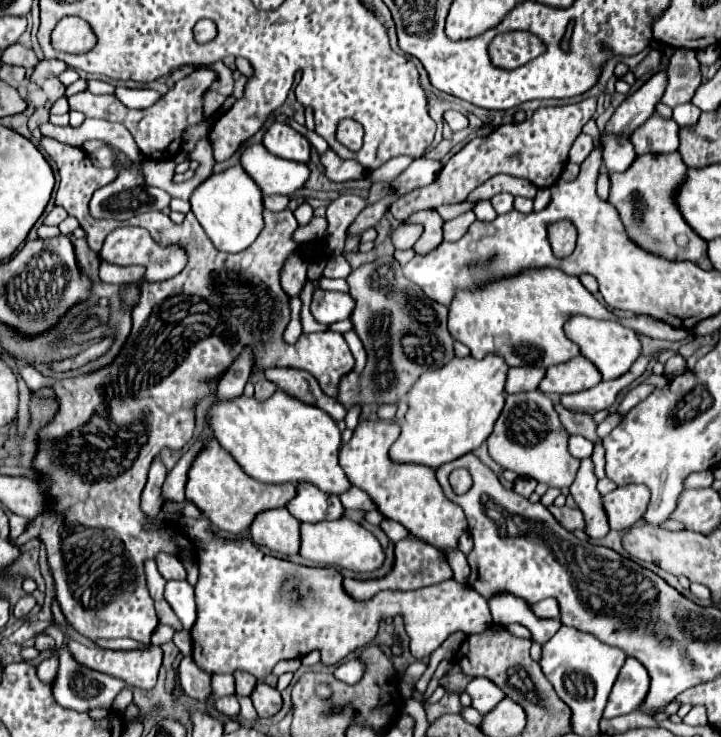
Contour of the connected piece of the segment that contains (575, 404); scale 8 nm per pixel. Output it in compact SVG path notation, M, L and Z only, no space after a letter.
M641 355L629 373L625 373L623 377L617 377L613 381L601 381L599 385L587 389L587 391L581 391L581 393L571 393L571 395L563 395L561 397L561 403L563 407L567 407L569 411L573 413L597 413L601 409L607 409L615 403L615 395L627 387L631 381L635 381L639 375L643 375L647 363L651 361L651 356Z

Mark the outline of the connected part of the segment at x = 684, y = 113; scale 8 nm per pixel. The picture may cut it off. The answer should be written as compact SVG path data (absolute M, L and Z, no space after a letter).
M685 103L673 109L673 119L679 127L687 127L687 125L695 125L697 119L701 115L701 109L695 107L693 103Z

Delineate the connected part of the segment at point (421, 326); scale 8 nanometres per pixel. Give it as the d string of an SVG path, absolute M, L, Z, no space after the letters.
M377 257L351 271L349 295L355 299L351 313L353 331L365 345L367 365L361 375L349 373L339 385L339 401L349 411L353 405L399 403L419 375L447 365L453 357L453 337L447 331L449 309L429 299L415 283L407 281L395 257Z

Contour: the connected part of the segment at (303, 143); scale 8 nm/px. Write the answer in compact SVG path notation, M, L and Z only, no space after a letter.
M273 123L261 141L273 155L307 163L309 161L309 141L297 133L295 129L287 127L285 123Z

